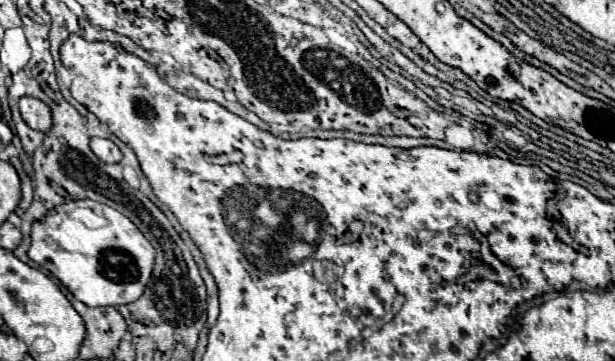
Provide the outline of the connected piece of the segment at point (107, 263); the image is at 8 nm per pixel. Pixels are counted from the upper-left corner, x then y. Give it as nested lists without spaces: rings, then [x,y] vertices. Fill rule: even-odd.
[[[72,200],[56,206],[32,224],[28,256],[58,278],[86,306],[122,306],[138,300],[154,270],[154,246],[118,210],[94,202]]]

